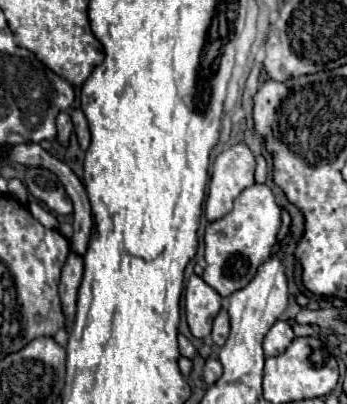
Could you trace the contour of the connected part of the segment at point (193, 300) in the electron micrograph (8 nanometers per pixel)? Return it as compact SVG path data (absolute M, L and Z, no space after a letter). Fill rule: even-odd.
M193 274L185 286L185 310L187 324L195 338L205 338L211 334L211 324L223 306L223 298L205 284L197 274Z

